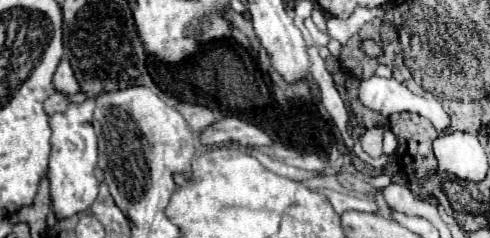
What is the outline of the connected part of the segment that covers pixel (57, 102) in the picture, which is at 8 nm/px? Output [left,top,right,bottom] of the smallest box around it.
[44,93,68,115]

